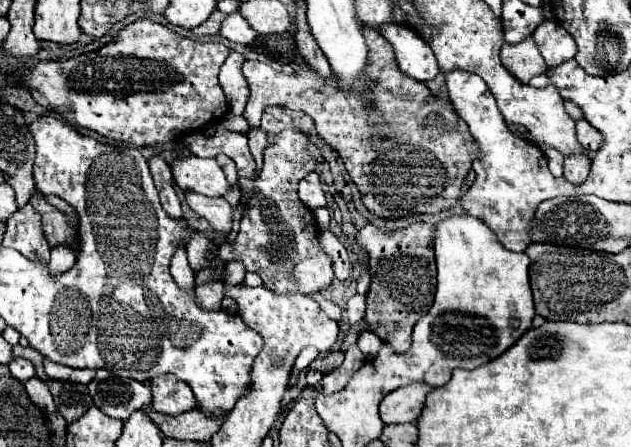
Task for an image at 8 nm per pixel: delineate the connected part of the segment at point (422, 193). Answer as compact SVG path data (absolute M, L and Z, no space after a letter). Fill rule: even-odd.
M363 25L365 40L369 49L369 75L373 75L373 105L377 111L365 111L365 103L357 99L357 95L345 95L343 91L337 91L337 83L333 83L333 77L321 79L319 75L313 75L313 70L306 65L301 73L285 75L275 71L271 65L261 61L245 61L243 71L245 79L249 81L251 97L245 107L245 119L250 127L259 128L261 117L265 107L269 105L281 105L293 111L303 111L315 119L317 133L339 153L339 157L345 163L347 173L359 187L363 195L365 207L379 215L379 217L405 217L407 213L439 213L443 209L449 209L457 203L457 197L461 195L461 185L467 177L467 171L471 169L471 161L477 159L477 143L473 143L473 137L469 135L467 123L455 113L453 105L449 101L435 99L431 91L425 87L425 83L409 79L403 75L393 59L393 47L381 37L377 31L369 31L369 27ZM379 113L383 113L383 119L391 123L393 137L387 141L373 139L371 125L377 123Z

